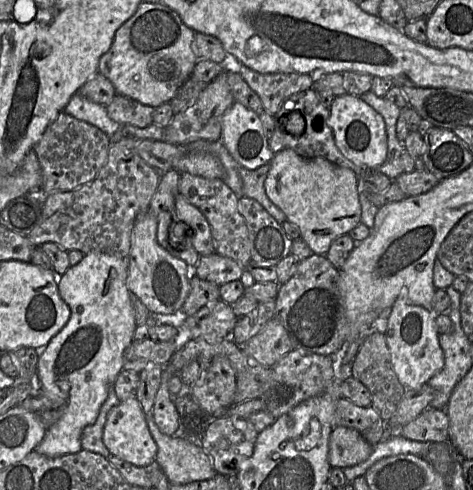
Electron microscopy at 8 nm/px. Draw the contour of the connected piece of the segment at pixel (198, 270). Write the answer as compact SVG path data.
M214 252L208 256L200 256L192 273L202 279L217 285L240 280L244 268L234 260Z

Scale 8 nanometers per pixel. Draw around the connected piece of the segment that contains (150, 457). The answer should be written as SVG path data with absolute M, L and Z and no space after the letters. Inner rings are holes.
M136 398L114 406L107 415L103 443L111 455L138 467L155 461L157 445Z

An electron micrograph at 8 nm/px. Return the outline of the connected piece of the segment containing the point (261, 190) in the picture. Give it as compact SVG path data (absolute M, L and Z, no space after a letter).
M269 164L254 170L241 166L240 174L243 180L243 196L258 201L263 208L281 224L287 221L286 215L268 198L265 192L264 183L268 171Z

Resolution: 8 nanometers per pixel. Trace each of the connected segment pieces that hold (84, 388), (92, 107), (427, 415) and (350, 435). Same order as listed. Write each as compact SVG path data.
M102 252L84 254L80 262L58 276L57 287L61 299L70 309L70 317L65 326L45 346L37 366L39 385L51 399L53 409L61 410L59 419L46 430L43 440L34 450L47 457L75 454L82 450L82 432L96 421L110 387L113 387L117 375L123 370L123 353L133 342L137 327L127 288L125 258Z
M79 92L70 98L63 112L101 129L110 137L116 137L122 133L121 125L108 116L105 106L90 101Z
M429 407L415 420L402 426L401 435L422 442L448 441L449 417L445 409Z
M336 426L329 439L328 460L332 468L347 468L369 458L373 446L352 428Z

